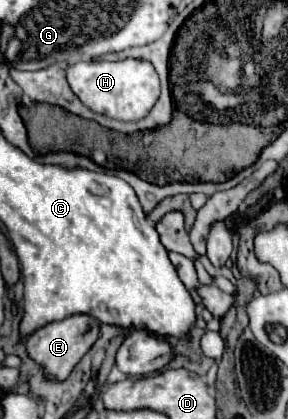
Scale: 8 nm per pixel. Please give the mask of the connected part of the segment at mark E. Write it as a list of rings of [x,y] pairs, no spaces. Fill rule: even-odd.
[[[71,315],[63,321],[49,323],[49,327],[43,327],[41,331],[35,331],[27,339],[27,355],[43,369],[45,379],[49,381],[65,381],[73,367],[81,361],[81,357],[95,345],[95,341],[101,335],[101,323],[95,317],[89,315]]]

